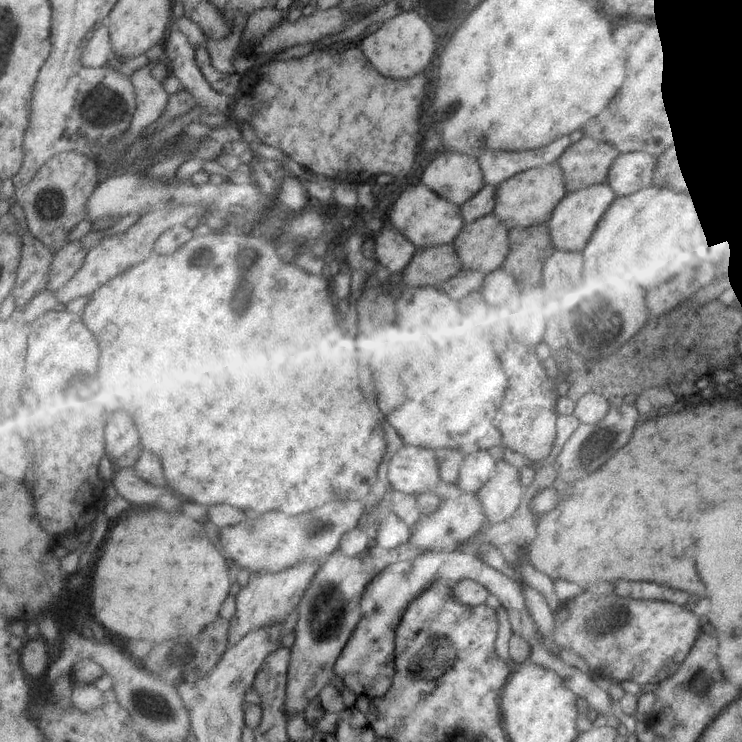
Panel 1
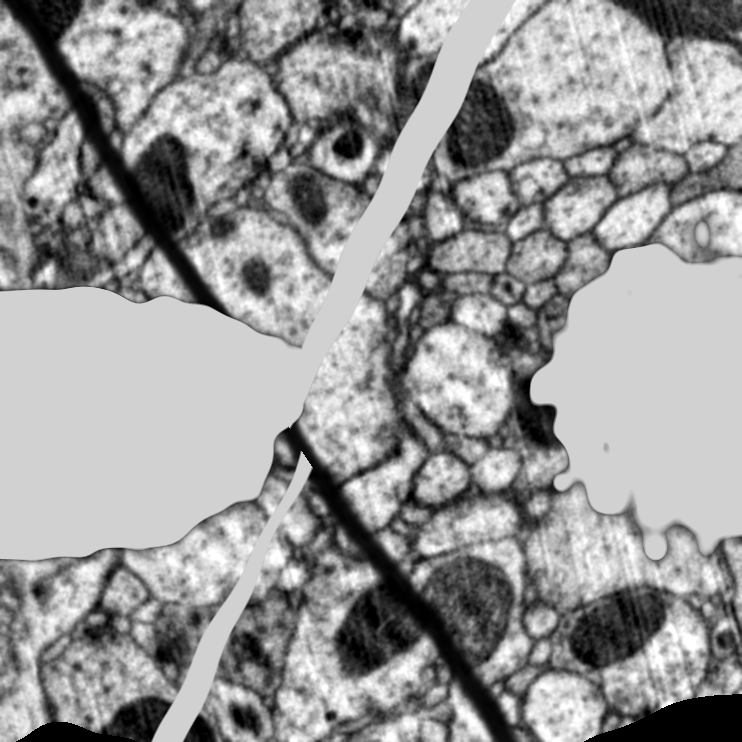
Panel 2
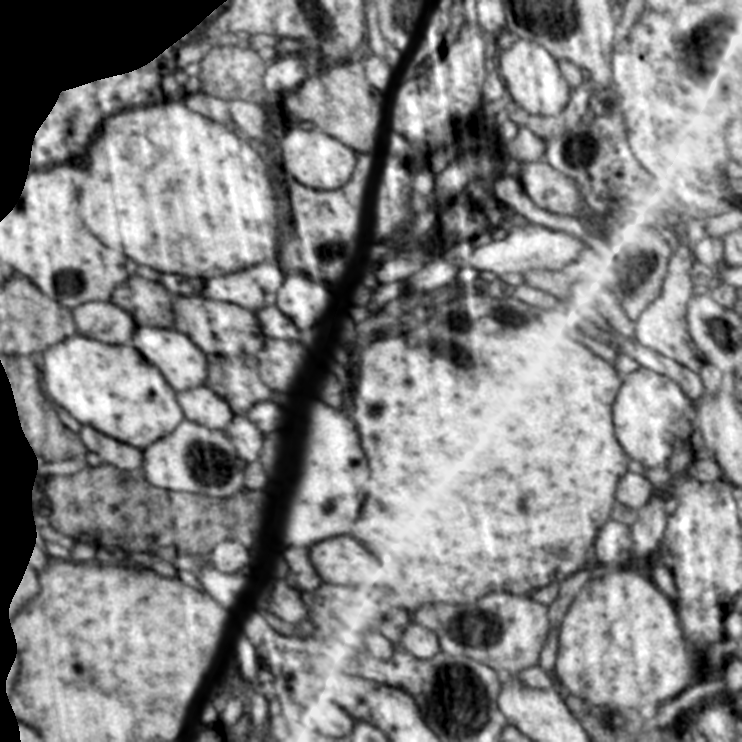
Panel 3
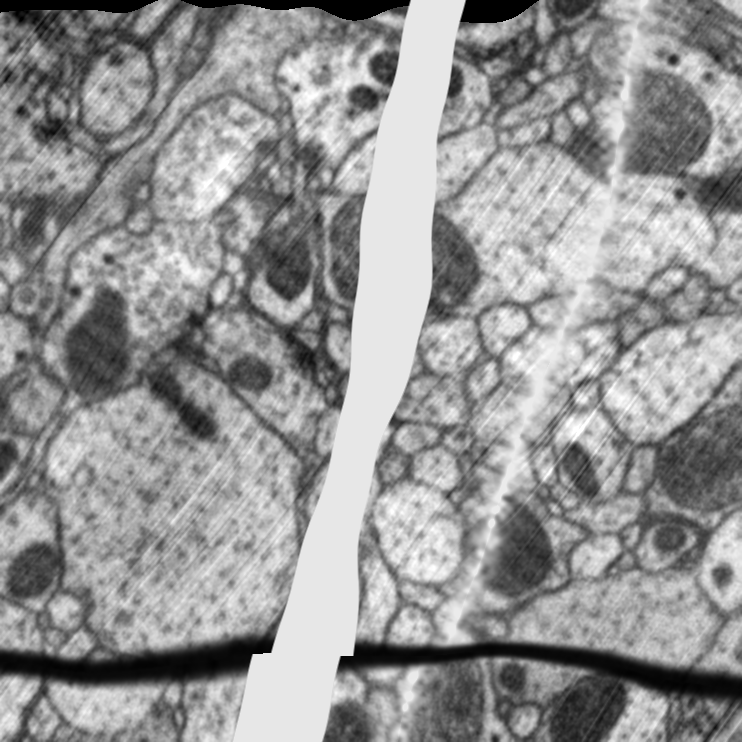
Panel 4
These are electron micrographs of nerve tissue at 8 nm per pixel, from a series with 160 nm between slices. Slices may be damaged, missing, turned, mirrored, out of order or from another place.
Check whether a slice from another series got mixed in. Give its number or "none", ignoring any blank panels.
none

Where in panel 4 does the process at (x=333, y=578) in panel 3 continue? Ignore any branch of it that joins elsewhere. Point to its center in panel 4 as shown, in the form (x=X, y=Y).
(x=411, y=631)

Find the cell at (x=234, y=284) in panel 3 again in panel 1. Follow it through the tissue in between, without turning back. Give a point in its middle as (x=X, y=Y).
(x=497, y=167)

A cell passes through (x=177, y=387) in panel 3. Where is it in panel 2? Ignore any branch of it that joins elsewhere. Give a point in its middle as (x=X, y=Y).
(x=633, y=219)

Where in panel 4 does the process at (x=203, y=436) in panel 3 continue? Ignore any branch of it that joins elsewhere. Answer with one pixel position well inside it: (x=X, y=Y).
(x=593, y=458)

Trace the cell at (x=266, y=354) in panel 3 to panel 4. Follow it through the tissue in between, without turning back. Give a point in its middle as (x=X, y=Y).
(x=500, y=416)

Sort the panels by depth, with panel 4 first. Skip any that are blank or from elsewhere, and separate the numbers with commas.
4, 2, 1, 3

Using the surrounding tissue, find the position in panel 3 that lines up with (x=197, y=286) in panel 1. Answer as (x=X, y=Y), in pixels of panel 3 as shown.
(x=516, y=343)

